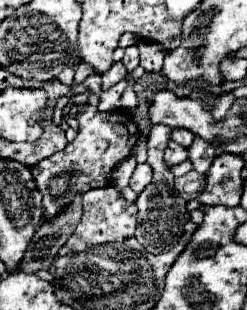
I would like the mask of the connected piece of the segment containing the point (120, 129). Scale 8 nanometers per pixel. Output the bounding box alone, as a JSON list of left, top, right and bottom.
[33,106,137,222]

